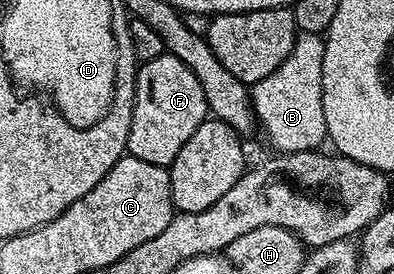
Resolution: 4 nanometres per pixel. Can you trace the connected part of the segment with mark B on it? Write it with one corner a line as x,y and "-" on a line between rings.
300,31
291,54
267,78
252,85
250,99
254,115
278,153
311,152
326,143
328,132
322,104
324,49
325,41
320,33

